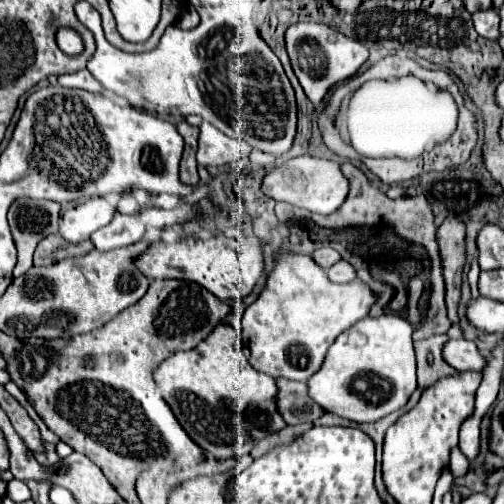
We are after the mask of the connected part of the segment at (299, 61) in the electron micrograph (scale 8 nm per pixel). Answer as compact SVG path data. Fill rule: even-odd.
M297 22L287 28L285 42L287 42L287 54L291 58L293 72L297 74L299 84L303 86L307 98L313 104L319 104L331 86L351 78L367 60L367 48L361 42L347 38L339 30L325 24Z

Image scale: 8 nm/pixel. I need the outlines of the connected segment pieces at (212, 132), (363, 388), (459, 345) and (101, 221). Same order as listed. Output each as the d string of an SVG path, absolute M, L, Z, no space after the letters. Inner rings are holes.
M202 120L199 129L197 162L201 166L223 166L231 160L238 161L241 153L243 153L243 158L247 158L251 152L251 146L247 146L243 142L239 144L239 152L237 152L235 140L225 136L223 132L219 132L213 124L209 124L208 120Z
M383 314L377 318L363 318L345 330L329 348L327 358L317 374L311 376L307 382L309 396L323 406L327 412L339 414L353 422L375 422L407 404L411 394L417 388L417 374L415 374L415 350L413 350L413 326L407 318L399 314Z
M449 340L443 348L443 358L459 372L483 370L487 364L485 356L479 352L477 344L471 340Z
M105 196L89 198L83 204L69 208L63 214L59 234L71 244L83 242L95 230L107 226L107 222L113 220L115 212L117 212L117 206L109 198L105 198Z

